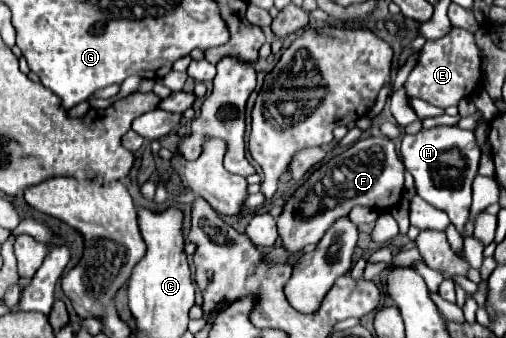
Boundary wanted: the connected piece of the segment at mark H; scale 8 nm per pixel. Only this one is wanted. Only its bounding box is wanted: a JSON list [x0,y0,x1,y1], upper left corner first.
[400,126,480,232]

